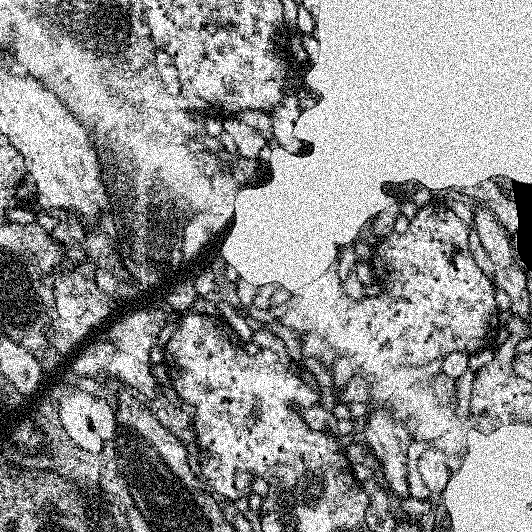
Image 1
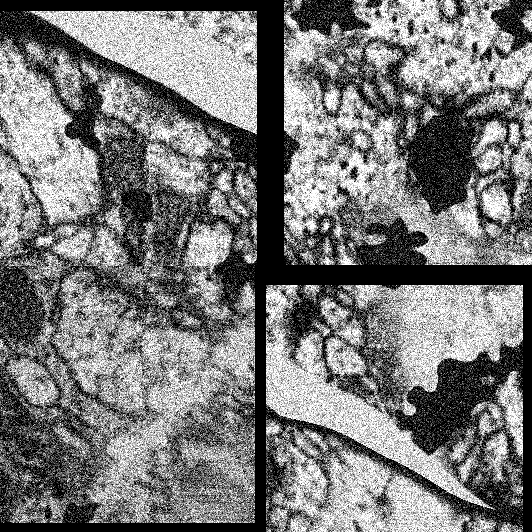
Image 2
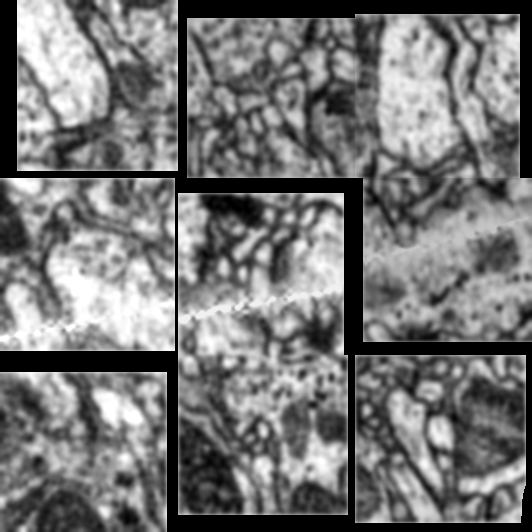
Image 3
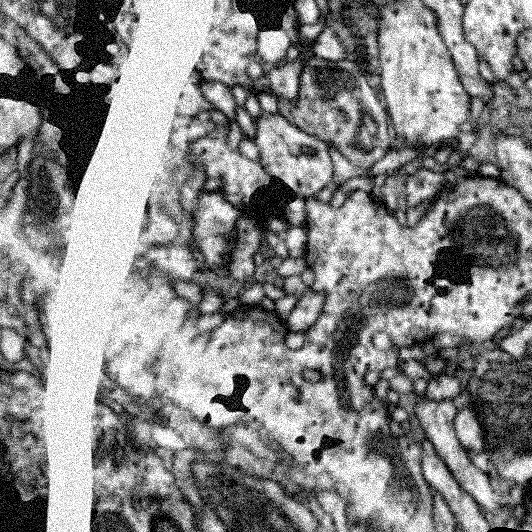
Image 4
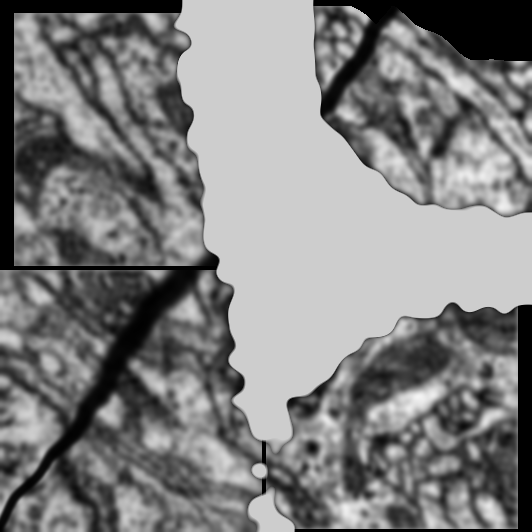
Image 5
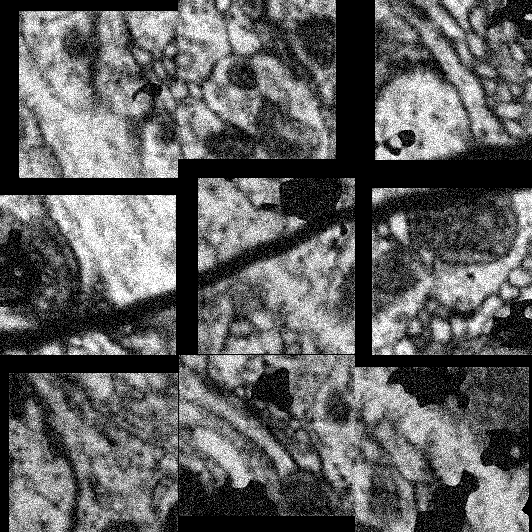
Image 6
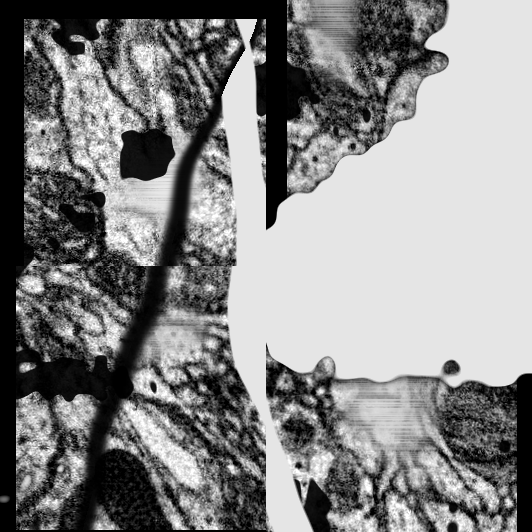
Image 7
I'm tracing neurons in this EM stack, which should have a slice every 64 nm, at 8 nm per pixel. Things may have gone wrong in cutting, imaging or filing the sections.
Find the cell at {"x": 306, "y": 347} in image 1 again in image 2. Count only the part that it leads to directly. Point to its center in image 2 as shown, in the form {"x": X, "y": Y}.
{"x": 410, "y": 102}

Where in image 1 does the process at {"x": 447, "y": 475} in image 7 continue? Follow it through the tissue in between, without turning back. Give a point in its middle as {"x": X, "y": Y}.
{"x": 434, "y": 472}

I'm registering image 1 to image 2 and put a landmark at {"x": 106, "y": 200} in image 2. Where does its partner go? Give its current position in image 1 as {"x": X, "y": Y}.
{"x": 99, "y": 183}

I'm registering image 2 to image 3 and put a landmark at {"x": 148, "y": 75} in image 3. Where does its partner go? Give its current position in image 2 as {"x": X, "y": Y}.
{"x": 134, "y": 145}

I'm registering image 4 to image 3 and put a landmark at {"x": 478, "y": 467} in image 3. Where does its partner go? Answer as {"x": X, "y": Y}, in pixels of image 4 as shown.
{"x": 507, "y": 455}

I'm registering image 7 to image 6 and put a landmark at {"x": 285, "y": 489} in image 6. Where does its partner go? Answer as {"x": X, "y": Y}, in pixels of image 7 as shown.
{"x": 224, "y": 489}

